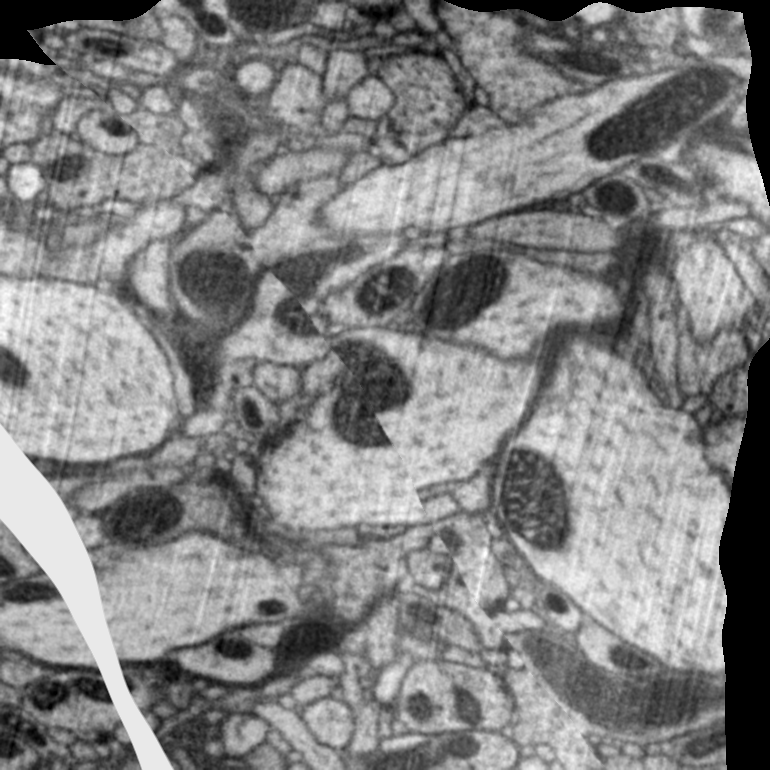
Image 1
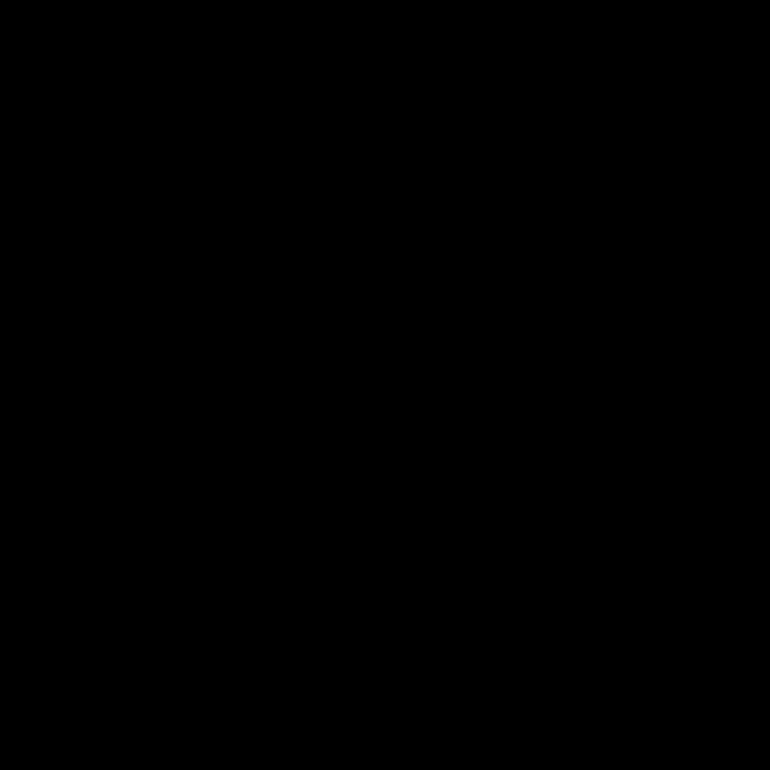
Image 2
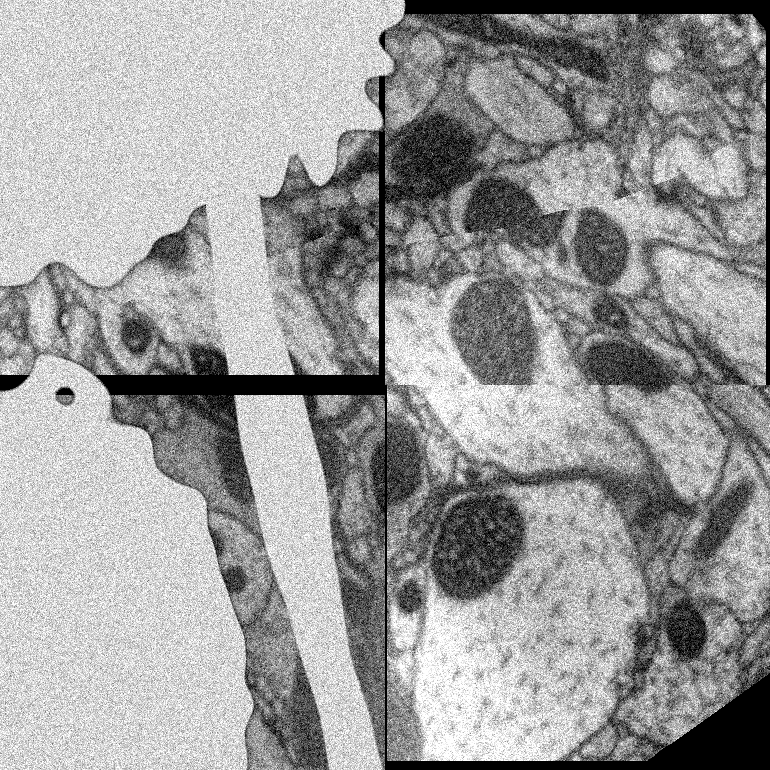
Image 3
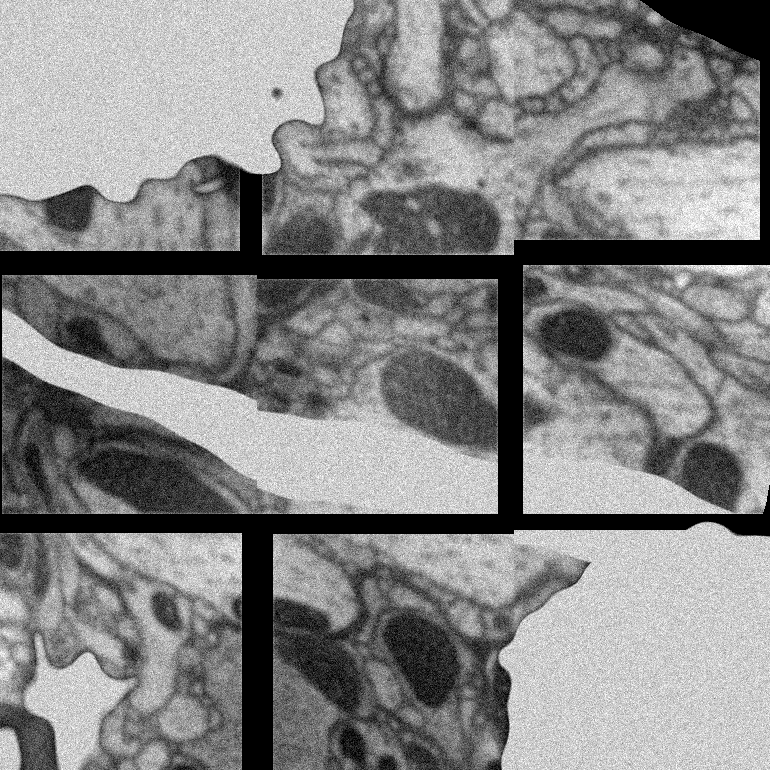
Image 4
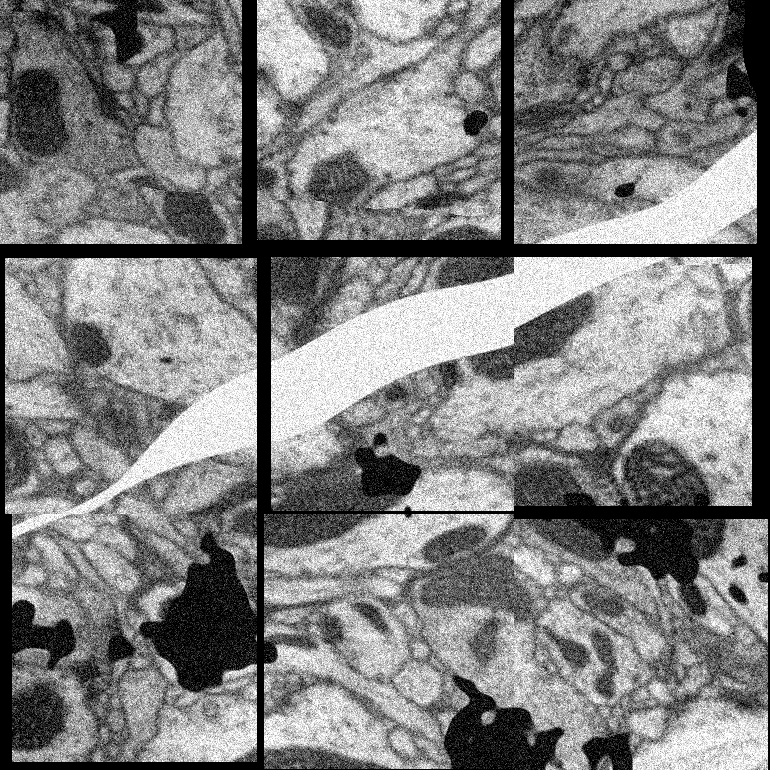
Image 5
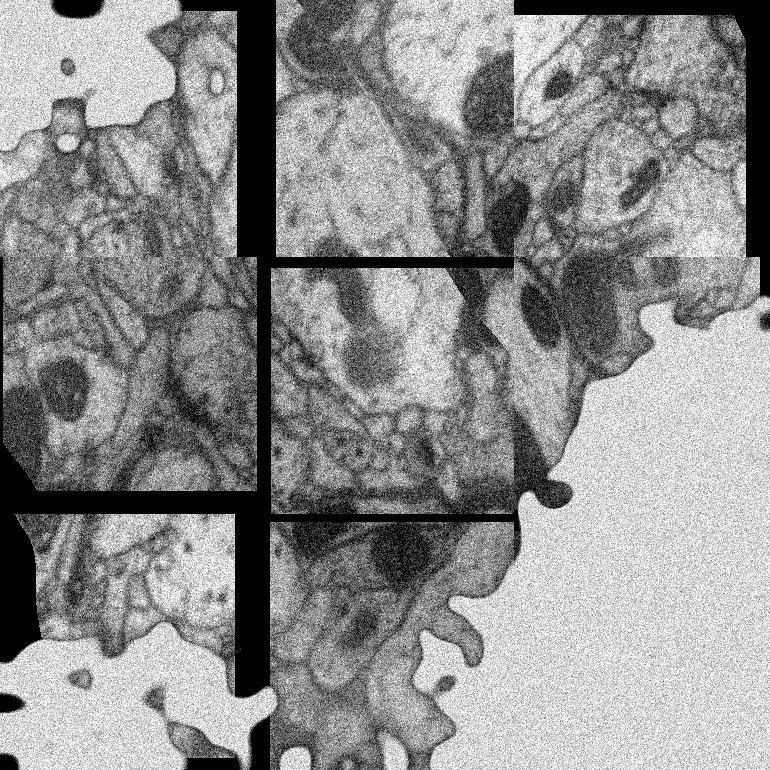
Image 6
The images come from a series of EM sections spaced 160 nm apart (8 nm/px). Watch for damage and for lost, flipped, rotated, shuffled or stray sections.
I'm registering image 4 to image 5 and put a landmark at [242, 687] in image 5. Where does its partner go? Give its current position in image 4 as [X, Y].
[16, 642]

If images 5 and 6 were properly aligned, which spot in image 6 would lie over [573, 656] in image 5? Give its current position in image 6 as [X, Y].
[620, 206]

